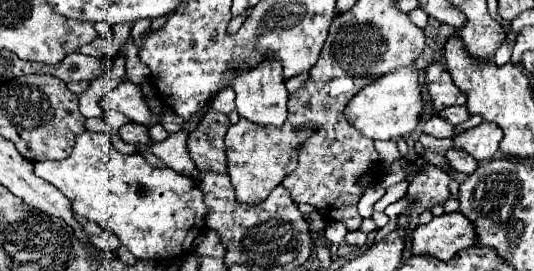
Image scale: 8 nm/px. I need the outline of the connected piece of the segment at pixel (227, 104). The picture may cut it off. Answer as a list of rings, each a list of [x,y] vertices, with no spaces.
[[[225,88],[221,90],[215,98],[213,98],[213,108],[223,112],[223,114],[229,114],[231,110],[235,110],[235,92],[231,88]]]

